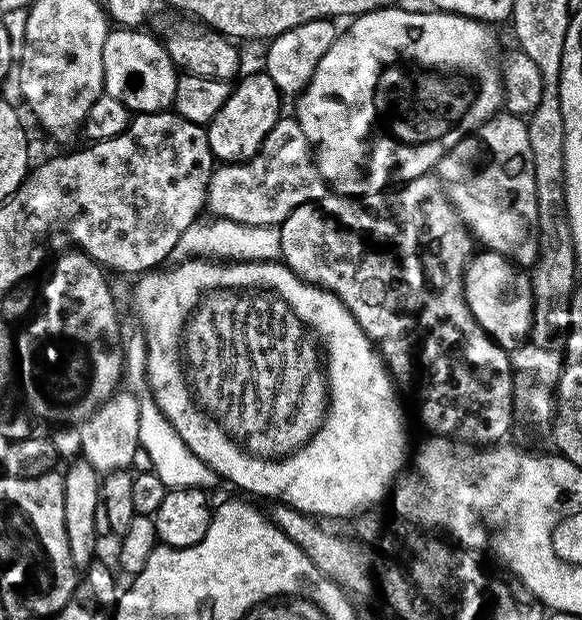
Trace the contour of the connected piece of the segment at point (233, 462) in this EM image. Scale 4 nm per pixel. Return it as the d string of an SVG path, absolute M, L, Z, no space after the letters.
M196 256L190 260L183 260L178 263L176 270L167 270L168 268L156 268L140 277L139 282L135 286L135 310L139 313L139 322L143 325L143 330L147 333L147 378L151 381L149 387L150 393L158 404L161 412L167 417L167 421L171 423L176 434L181 436L181 440L191 451L194 452L201 460L205 460L210 464L220 479L232 482L235 486L240 486L243 490L248 490L251 494L260 494L263 498L275 498L280 503L299 510L302 514L310 514L323 518L347 518L366 512L379 502L391 490L391 474L395 474L407 462L407 422L403 419L403 410L399 407L399 398L395 395L397 389L396 383L391 377L391 373L387 371L387 365L383 363L383 358L379 354L375 343L368 340L365 332L357 324L357 320L345 308L345 304L341 304L341 300L335 295L330 294L327 290L321 290L317 286L311 285L309 282L303 282L291 271L290 268L283 265L282 261L272 260L270 262L229 262L223 260L204 260L202 257Z

